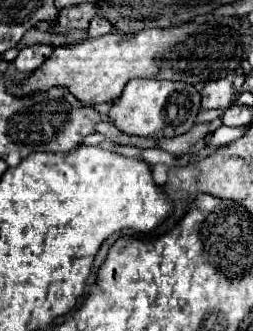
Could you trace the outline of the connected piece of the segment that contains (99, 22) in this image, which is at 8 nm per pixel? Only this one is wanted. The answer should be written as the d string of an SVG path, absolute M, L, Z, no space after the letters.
M95 17L93 21L91 21L91 25L89 25L89 31L87 31L88 38L96 38L103 33L113 33L115 31L115 27L107 21L107 19L103 19L103 17Z

